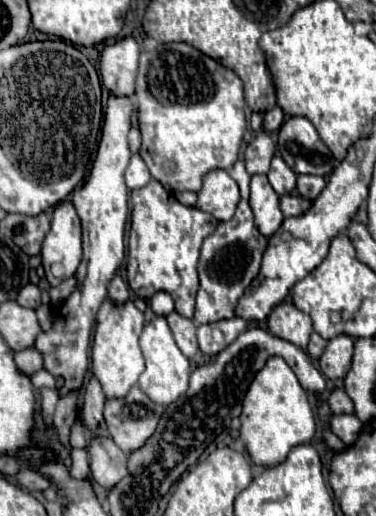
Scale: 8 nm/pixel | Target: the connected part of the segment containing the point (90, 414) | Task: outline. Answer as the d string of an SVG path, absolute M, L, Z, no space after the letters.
M91 377L91 381L85 387L85 399L79 409L79 421L85 429L95 431L99 423L103 421L103 407L105 407L105 393L101 389L101 383Z

